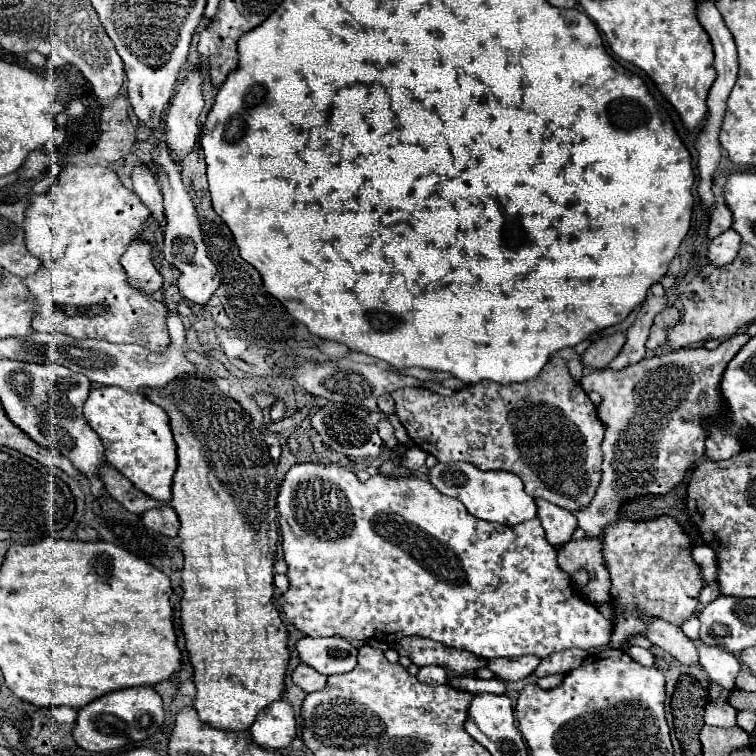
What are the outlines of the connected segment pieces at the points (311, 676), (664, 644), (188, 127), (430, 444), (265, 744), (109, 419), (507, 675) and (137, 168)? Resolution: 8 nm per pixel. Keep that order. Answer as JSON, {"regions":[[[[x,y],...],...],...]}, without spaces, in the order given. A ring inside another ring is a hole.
{"regions":[[[[299,664],[299,666],[295,668],[295,672],[293,672],[293,682],[295,682],[295,686],[299,686],[299,688],[305,690],[305,692],[315,692],[315,690],[325,688],[325,680],[327,680],[327,676],[315,672],[315,670],[313,670],[311,666],[307,666],[307,664]]],[[[649,620],[649,632],[647,638],[655,644],[661,646],[665,652],[669,652],[679,664],[683,666],[701,666],[695,642],[689,640],[679,626],[667,624],[665,620]]],[[[189,72],[185,82],[177,88],[169,110],[165,114],[165,132],[163,142],[175,158],[175,164],[183,164],[183,158],[195,148],[199,138],[199,114],[203,110],[203,94],[201,94],[203,72]]],[[[553,356],[545,366],[543,370],[539,372],[537,378],[533,380],[527,380],[527,382],[515,382],[515,384],[495,384],[495,382],[479,382],[479,384],[473,384],[473,386],[467,386],[459,392],[455,392],[451,398],[449,396],[441,396],[437,392],[431,392],[427,388],[401,388],[401,390],[395,390],[393,394],[393,400],[395,400],[395,414],[397,418],[401,420],[401,424],[405,426],[409,438],[413,440],[413,444],[421,450],[425,450],[427,454],[433,454],[439,462],[457,462],[457,460],[463,460],[463,462],[469,462],[473,466],[477,466],[479,470],[505,470],[505,472],[511,472],[511,474],[517,474],[523,484],[525,484],[525,492],[531,494],[533,498],[543,498],[555,506],[561,506],[569,512],[577,512],[581,510],[583,506],[591,504],[595,492],[597,492],[597,486],[599,486],[599,480],[601,480],[601,462],[603,462],[603,450],[601,450],[601,442],[603,442],[603,424],[597,416],[597,410],[593,406],[593,402],[589,400],[589,396],[583,392],[583,388],[579,386],[579,382],[575,382],[571,376],[569,376],[569,370],[565,366],[565,360],[563,358],[557,358]]],[[[277,700],[259,712],[249,728],[251,740],[267,750],[287,748],[295,738],[295,712],[287,700]]],[[[97,386],[89,392],[83,416],[87,416],[89,426],[99,434],[109,466],[117,468],[147,496],[165,502],[171,498],[171,478],[177,470],[177,446],[169,430],[169,418],[161,406],[149,402],[141,392]]],[[[517,656],[517,658],[499,658],[487,660],[487,668],[495,674],[495,678],[509,682],[509,680],[523,680],[527,678],[539,664],[537,656]]],[[[145,162],[135,164],[131,170],[131,180],[133,180],[133,190],[139,194],[141,202],[147,204],[147,208],[153,212],[155,220],[159,224],[163,224],[163,196],[155,184],[153,168]]]]}

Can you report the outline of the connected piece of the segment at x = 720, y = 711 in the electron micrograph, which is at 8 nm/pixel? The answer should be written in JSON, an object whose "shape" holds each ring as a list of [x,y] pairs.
{"shape":[[[707,704],[705,708],[705,724],[731,728],[736,726],[737,710],[729,704]]]}

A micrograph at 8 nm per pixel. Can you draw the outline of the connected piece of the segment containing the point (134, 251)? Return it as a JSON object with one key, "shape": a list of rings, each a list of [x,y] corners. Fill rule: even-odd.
{"shape":[[[135,236],[127,246],[127,252],[121,256],[121,266],[127,272],[129,284],[147,294],[153,294],[163,286],[163,278],[151,260],[151,244],[141,236]]]}

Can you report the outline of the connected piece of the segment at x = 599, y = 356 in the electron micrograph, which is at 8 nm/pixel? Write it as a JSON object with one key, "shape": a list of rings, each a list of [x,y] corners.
{"shape":[[[617,332],[613,336],[605,336],[605,338],[599,338],[595,340],[581,356],[583,364],[587,368],[595,368],[595,370],[603,370],[609,366],[609,362],[621,352],[625,344],[625,334]]]}

